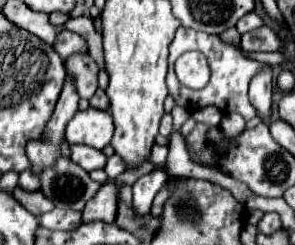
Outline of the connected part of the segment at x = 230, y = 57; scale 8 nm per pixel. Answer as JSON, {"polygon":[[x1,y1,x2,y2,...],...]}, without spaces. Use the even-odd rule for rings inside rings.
{"polygon":[[178,28,172,44,170,44,170,58,168,58,168,92,174,96,176,104,190,110,190,108,204,108,204,106,218,106,218,108,224,108,226,112,238,112,242,114,246,120,254,118,256,116,256,108,250,104,248,100,248,82,250,82,250,76,254,76,258,70,262,68,260,62,252,60,252,58,246,58,242,54,242,50,234,44,228,44,224,42,222,38,218,36,208,36,208,34,202,34,202,32,196,32,196,30,190,30,190,28],[188,50,198,50,202,52,208,62,210,62,210,70,212,70,212,76,210,76,210,82,206,84,206,88,202,90,190,90,186,86,182,86,180,82,176,82,176,74,174,74,174,62,178,56,182,56,184,52]]}

